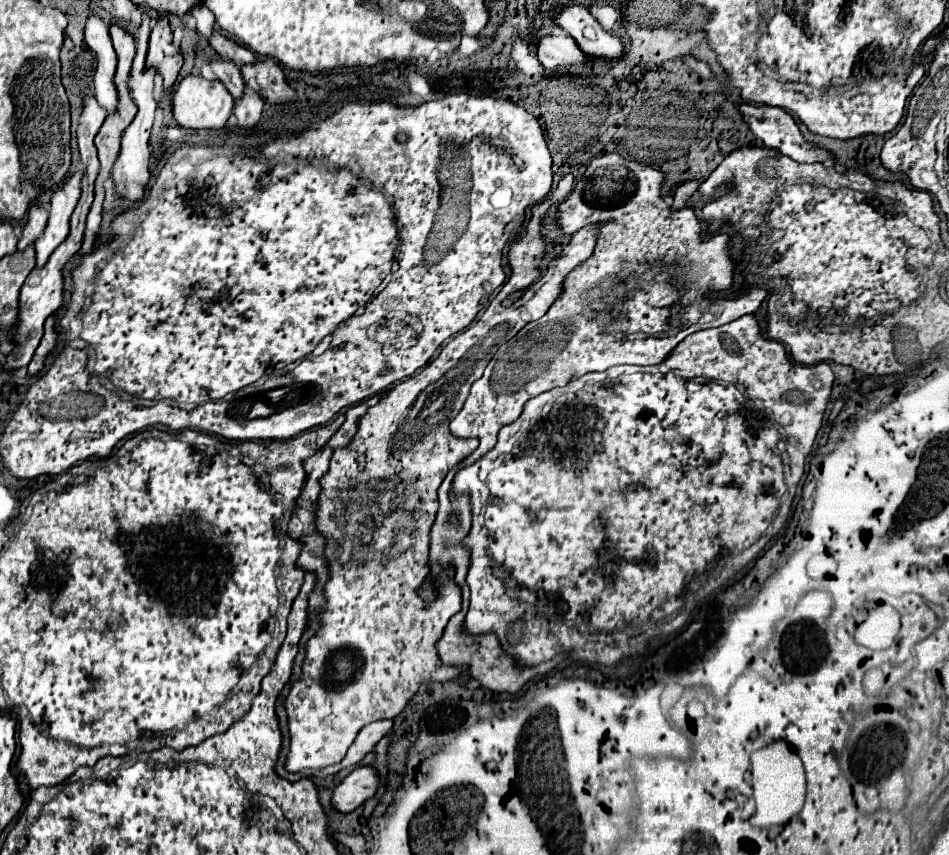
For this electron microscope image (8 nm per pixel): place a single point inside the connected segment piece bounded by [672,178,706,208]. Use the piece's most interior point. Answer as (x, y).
(683, 197)

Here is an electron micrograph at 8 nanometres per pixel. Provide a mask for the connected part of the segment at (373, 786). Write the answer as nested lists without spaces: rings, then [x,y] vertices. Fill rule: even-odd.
[[[358,766],[354,768],[342,784],[334,790],[332,802],[340,812],[352,812],[362,806],[380,786],[380,776],[374,766]]]

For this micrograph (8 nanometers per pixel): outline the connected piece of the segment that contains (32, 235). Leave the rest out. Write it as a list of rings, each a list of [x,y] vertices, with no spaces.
[[[32,206],[28,210],[28,216],[26,216],[26,226],[22,230],[22,238],[18,242],[18,250],[22,248],[28,248],[30,244],[36,244],[38,236],[42,236],[42,230],[46,230],[46,220],[48,220],[48,212],[44,208],[38,208],[38,206]]]

